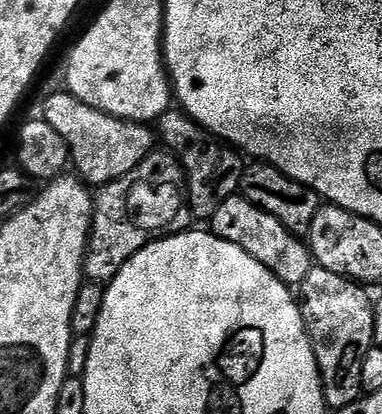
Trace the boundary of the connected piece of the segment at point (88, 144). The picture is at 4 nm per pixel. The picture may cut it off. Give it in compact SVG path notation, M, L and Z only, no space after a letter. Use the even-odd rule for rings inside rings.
M67 92L52 94L45 100L42 120L50 124L58 136L62 136L71 165L76 165L75 173L89 187L104 186L115 178L123 179L153 149L154 134L145 123L115 118L106 112L90 108L90 104L82 104L82 100Z

